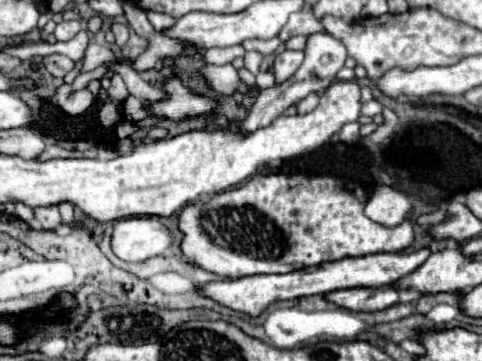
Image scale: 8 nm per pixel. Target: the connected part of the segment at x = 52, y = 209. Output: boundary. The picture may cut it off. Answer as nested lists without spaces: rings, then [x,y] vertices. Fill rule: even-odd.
[[[48,206],[48,208],[34,208],[34,218],[36,222],[44,228],[44,230],[54,230],[56,226],[60,226],[60,212],[56,206]]]

